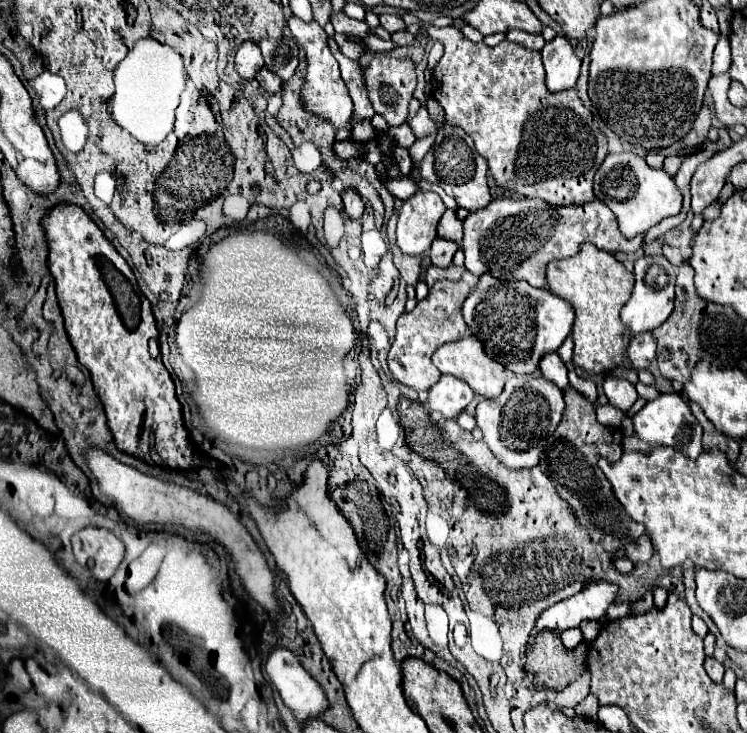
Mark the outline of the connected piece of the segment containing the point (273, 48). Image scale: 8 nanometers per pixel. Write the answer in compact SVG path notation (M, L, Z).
M264 39L258 43L266 67L286 83L298 65L298 45L294 39Z

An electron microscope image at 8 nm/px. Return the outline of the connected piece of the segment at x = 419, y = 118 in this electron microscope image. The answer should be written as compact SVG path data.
M420 107L418 115L416 115L408 125L410 125L410 129L416 133L418 139L434 133L434 121L432 121L432 117L428 115L428 109L426 109L426 107Z

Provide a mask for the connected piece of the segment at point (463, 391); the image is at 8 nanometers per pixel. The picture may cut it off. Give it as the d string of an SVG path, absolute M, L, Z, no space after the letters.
M442 375L440 381L432 385L428 401L430 401L430 407L438 411L442 417L456 419L472 401L472 397L474 393L464 381L452 375Z

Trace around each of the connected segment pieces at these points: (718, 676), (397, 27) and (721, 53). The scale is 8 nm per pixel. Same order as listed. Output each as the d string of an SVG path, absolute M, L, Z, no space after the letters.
M706 657L704 667L706 667L706 673L710 675L710 679L714 683L722 683L722 677L724 677L724 665L722 663L718 663L714 657Z
M380 15L380 25L390 31L390 33L396 33L396 31L402 31L406 29L404 21L398 17L398 15Z
M720 35L720 41L716 43L716 49L714 49L712 73L714 75L724 73L724 71L728 71L728 65L730 65L730 43L728 43L728 37Z

